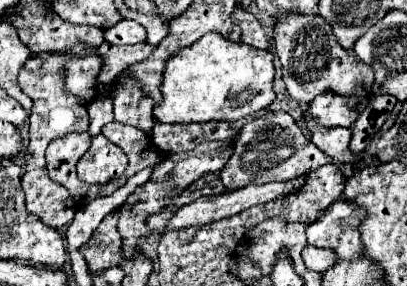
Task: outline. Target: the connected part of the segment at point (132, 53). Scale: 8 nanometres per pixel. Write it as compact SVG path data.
M102 43L100 45L100 55L104 59L102 63L102 71L98 81L104 85L112 85L112 81L116 79L116 75L120 71L124 71L126 67L146 61L148 55L156 49L156 45L150 43L138 43L138 45L110 45L110 43Z

